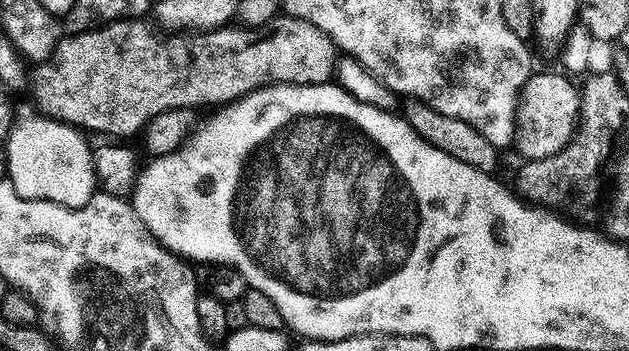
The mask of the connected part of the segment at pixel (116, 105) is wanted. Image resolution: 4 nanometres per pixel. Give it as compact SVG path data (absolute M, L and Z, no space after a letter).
M279 16L274 18L268 24L264 24L263 26L244 26L241 24L227 24L217 30L208 30L205 32L174 32L169 36L163 36L157 29L149 30L146 27L147 23L142 20L123 20L120 22L110 22L106 26L101 26L100 28L96 28L95 30L89 30L88 32L80 32L79 34L66 34L65 36L59 37L58 43L56 44L56 48L52 53L50 53L49 58L46 59L45 62L37 63L33 67L34 70L29 71L28 74L28 82L30 78L30 94L34 97L34 102L38 105L37 113L39 115L45 116L47 118L54 118L58 122L66 122L69 126L77 126L81 128L83 131L91 132L90 130L95 130L98 134L106 134L102 136L109 136L114 140L126 140L126 137L129 134L137 135L143 127L146 126L146 122L148 120L152 120L152 116L160 116L160 112L168 112L169 110L188 110L193 111L195 109L194 106L210 106L209 108L217 108L227 102L234 102L237 98L242 98L245 94L250 94L254 90L259 90L260 87L267 84L277 84L279 82L283 82L284 84L296 84L297 86L320 86L326 83L329 83L331 79L335 77L335 67L338 65L340 59L340 51L337 46L334 45L334 42L326 35L320 28L316 28L316 24L308 24L308 20L300 20L299 18L292 18L289 16Z

